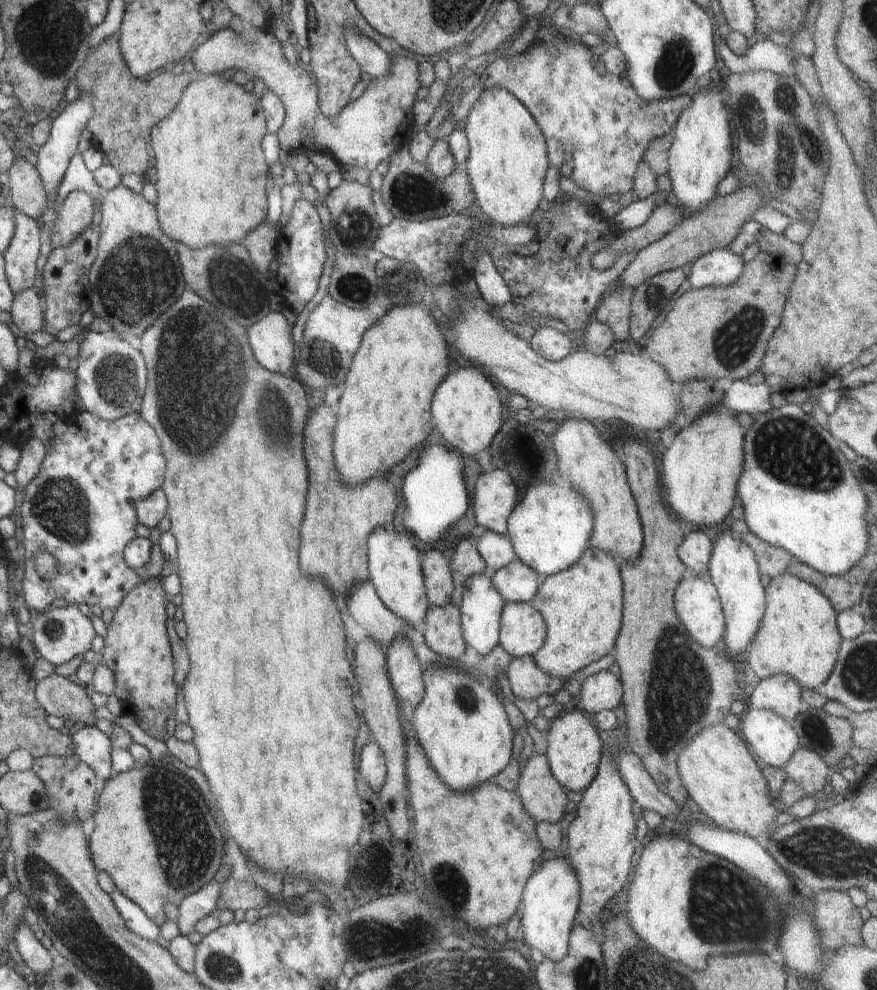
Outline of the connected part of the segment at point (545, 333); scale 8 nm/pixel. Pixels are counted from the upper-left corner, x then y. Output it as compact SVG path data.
M555 325L535 330L530 346L542 358L555 362L568 356L577 344L572 336L563 334Z

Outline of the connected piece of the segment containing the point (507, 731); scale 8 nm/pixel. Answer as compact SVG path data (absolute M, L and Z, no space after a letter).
M428 664L423 667L424 696L409 721L412 730L436 770L438 778L456 792L466 792L500 774L512 754L513 734L501 698L478 678L454 666Z

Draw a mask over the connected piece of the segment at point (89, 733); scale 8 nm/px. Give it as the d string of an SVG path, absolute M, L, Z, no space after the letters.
M85 726L76 731L71 737L76 747L77 757L81 758L82 762L85 762L88 766L93 767L96 774L95 812L100 792L102 792L106 780L114 775L110 739L105 734L102 734L96 726Z

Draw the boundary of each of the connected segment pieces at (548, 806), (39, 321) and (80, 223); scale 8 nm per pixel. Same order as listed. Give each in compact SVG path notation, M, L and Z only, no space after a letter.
M544 752L528 759L519 778L518 792L528 814L537 822L560 823L567 807L568 796L554 778Z
M33 288L20 290L13 294L15 299L13 308L10 310L12 321L26 336L45 329L44 305L38 292Z
M74 191L66 196L66 200L58 212L58 219L54 220L54 228L51 232L51 244L53 249L58 246L66 246L70 244L78 236L78 234L84 233L90 225L92 225L92 218L98 218L100 212L100 205L96 204L86 192Z

